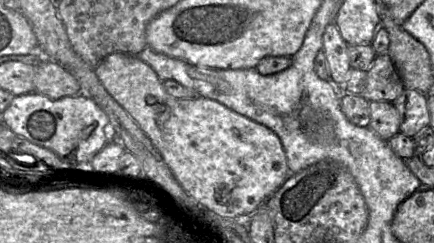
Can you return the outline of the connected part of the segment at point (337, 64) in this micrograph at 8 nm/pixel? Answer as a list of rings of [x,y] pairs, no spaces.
[[[330,23],[323,34],[322,50],[329,67],[329,79],[337,87],[345,84],[347,72],[351,68],[347,47],[335,23]]]

